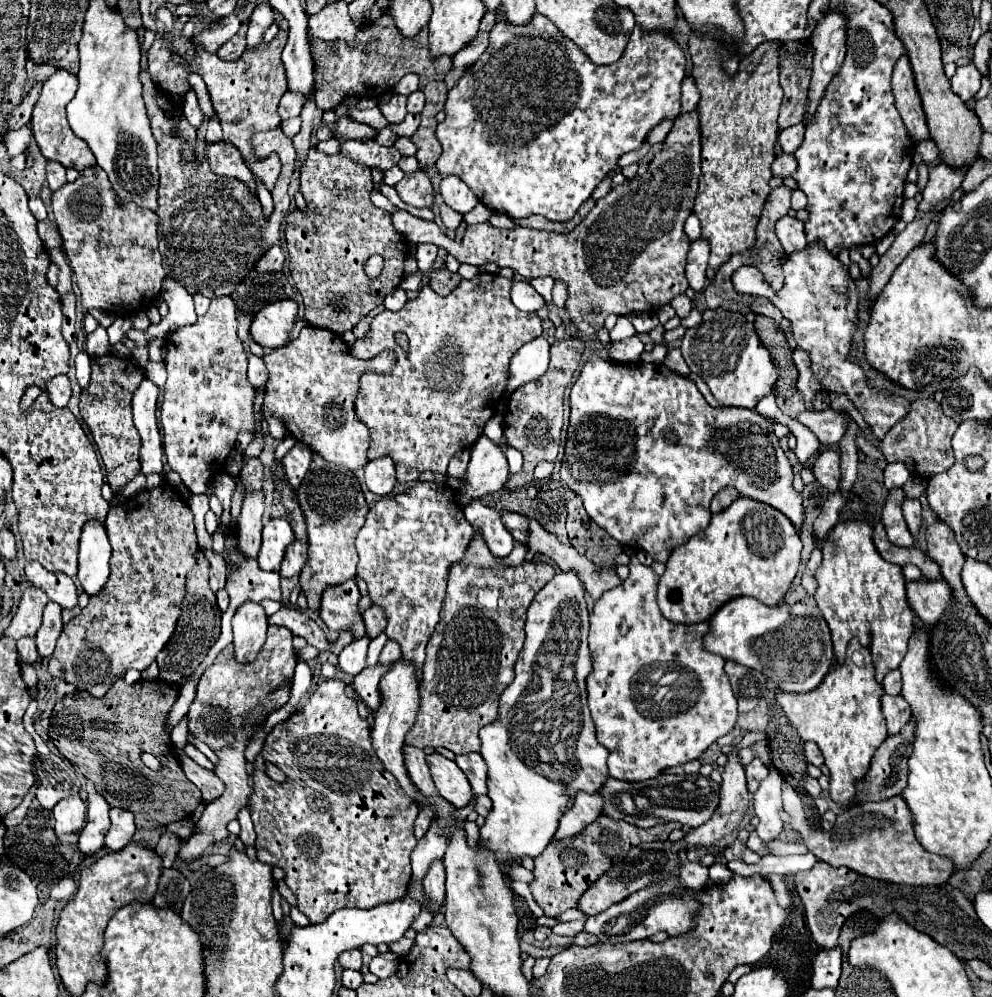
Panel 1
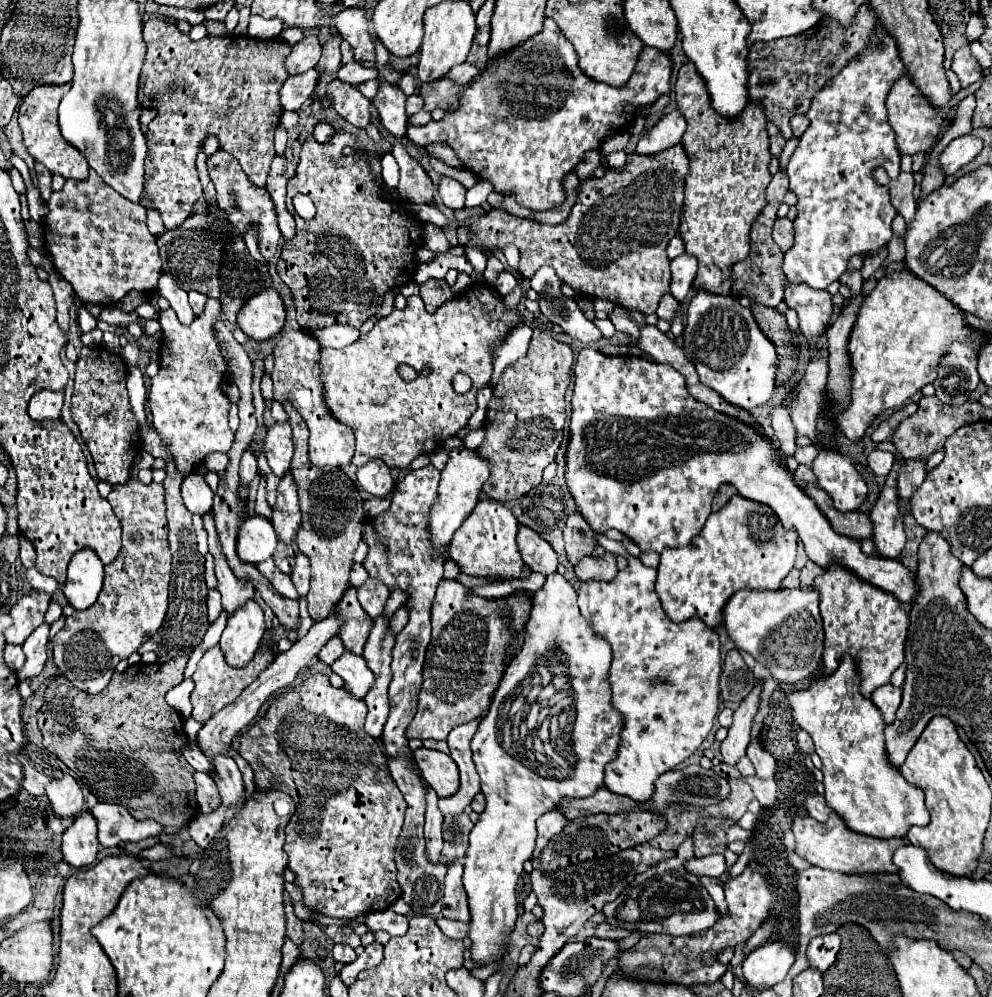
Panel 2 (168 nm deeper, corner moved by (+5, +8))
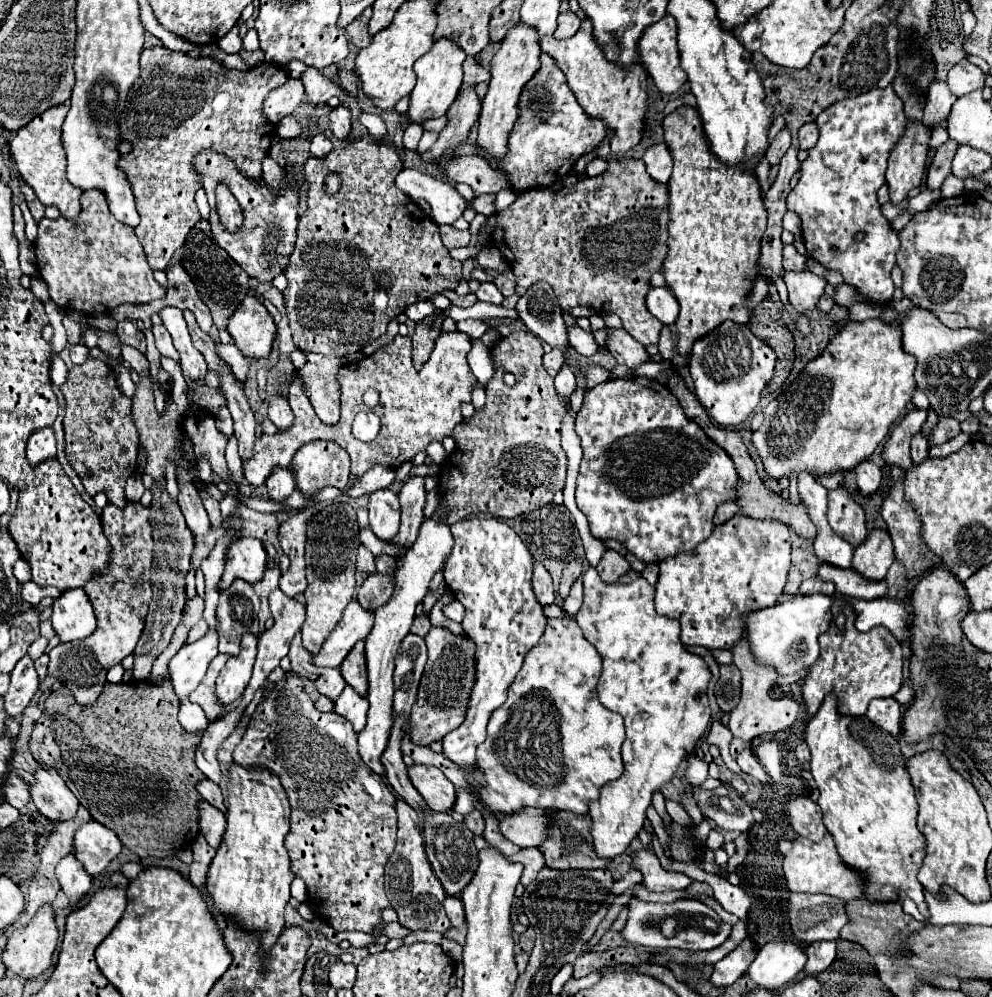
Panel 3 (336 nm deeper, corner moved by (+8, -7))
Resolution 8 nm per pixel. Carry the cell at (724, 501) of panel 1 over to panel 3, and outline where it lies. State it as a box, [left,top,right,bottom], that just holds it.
[713,501,739,525]

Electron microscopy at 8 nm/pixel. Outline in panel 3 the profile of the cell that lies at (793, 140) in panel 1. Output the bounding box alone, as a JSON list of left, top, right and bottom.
[799,123,819,149]

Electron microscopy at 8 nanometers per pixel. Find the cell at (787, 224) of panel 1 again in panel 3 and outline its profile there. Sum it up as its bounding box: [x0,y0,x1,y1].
[783,245,805,271]

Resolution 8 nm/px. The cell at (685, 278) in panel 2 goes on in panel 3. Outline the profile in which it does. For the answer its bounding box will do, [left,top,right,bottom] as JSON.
[647,287,679,325]

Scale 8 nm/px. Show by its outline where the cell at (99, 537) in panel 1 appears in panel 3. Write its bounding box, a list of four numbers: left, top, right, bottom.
[53,589,95,643]

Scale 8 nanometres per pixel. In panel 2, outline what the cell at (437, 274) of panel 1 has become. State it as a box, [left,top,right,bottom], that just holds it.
[420,280,454,312]

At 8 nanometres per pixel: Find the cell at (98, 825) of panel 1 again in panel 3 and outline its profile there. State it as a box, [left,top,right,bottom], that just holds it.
[57,853,91,905]

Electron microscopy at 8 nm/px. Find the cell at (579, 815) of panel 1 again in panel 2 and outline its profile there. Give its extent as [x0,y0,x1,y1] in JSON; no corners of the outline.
[532,808,570,858]

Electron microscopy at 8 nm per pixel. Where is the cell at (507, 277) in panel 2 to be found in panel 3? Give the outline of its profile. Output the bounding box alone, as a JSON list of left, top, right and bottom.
[475,283,503,305]

